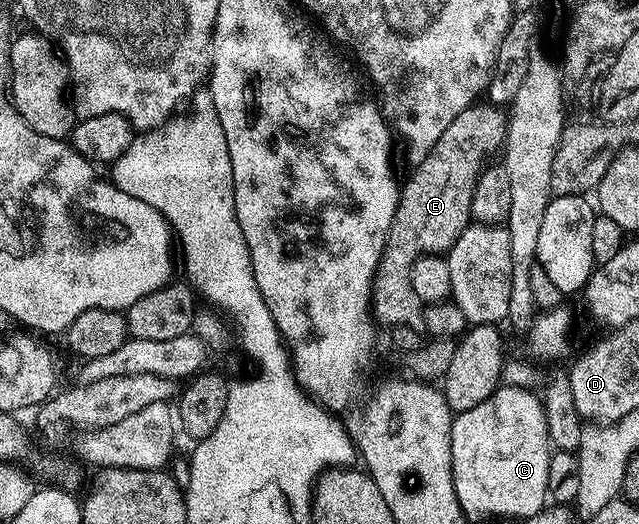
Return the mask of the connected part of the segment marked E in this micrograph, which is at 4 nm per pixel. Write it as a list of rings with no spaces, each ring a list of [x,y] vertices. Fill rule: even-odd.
[[[479,101],[473,103],[440,137],[433,151],[417,164],[414,176],[407,183],[403,182],[398,196],[398,208],[392,217],[390,232],[386,235],[386,244],[378,262],[378,273],[374,276],[372,292],[372,311],[379,324],[386,323],[390,327],[408,325],[408,329],[424,332],[423,302],[416,297],[416,289],[412,289],[412,265],[422,255],[442,255],[449,252],[450,246],[470,226],[472,216],[472,193],[476,189],[476,181],[480,177],[483,167],[487,166],[490,151],[501,152],[506,142],[506,125],[508,115],[499,104],[493,101]]]

